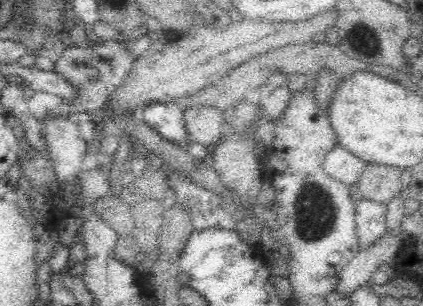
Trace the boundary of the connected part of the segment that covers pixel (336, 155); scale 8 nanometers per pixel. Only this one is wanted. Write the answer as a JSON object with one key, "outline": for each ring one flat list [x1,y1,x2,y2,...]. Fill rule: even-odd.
{"outline":[[335,145,326,155,323,161,323,169,327,174,333,176,335,180,356,187,357,180,361,178,365,162,357,158,353,153,341,145]]}

